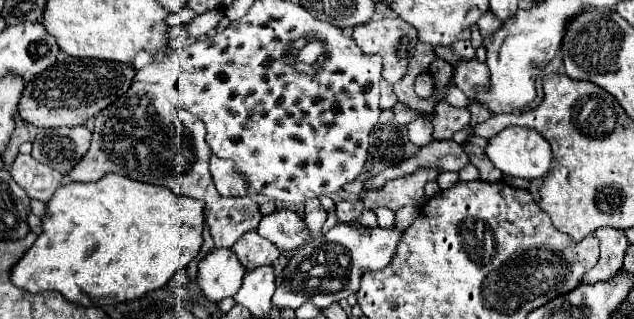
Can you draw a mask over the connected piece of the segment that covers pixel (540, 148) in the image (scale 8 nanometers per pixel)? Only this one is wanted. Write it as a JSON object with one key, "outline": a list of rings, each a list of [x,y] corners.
{"outline":[[[506,127],[500,131],[496,137],[492,137],[486,145],[486,155],[492,161],[494,167],[498,167],[504,175],[512,177],[522,177],[522,179],[538,179],[544,177],[550,169],[552,161],[552,151],[550,143],[536,131],[526,129],[526,127]]]}

